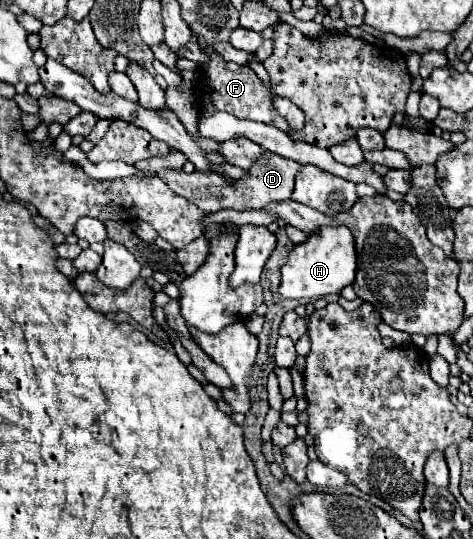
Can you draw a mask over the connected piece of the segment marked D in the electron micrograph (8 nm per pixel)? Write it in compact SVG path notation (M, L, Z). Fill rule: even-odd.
M263 153L259 157L259 163L255 163L255 167L249 169L249 177L237 179L237 181L225 181L215 173L199 173L199 171L187 175L179 169L175 169L175 171L163 169L163 171L159 171L159 177L171 187L171 191L189 199L205 213L215 213L221 209L237 209L237 211L263 209L271 201L289 199L299 169L301 169L301 165L291 159L283 159L281 155L275 155L275 153Z

